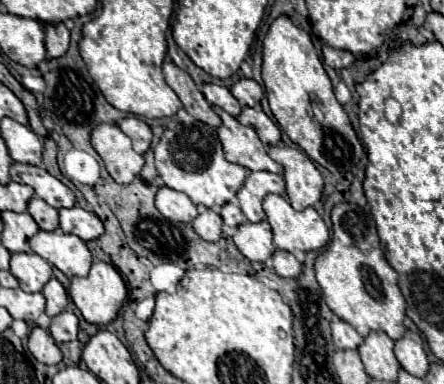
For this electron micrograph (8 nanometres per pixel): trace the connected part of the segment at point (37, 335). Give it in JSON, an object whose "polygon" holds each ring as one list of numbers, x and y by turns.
{"polygon":[[36,327,30,333,28,339,28,351,32,353,34,359,38,359,44,365,58,365,62,361,62,351,52,339,52,335,40,327]]}

